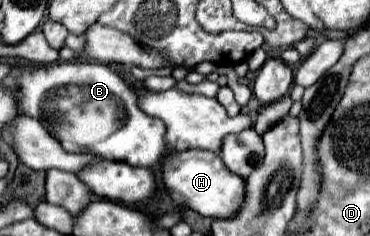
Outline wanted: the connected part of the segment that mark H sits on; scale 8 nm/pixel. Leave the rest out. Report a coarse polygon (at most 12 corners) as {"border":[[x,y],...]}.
{"border":[[173,150],[161,178],[177,206],[231,218],[243,180],[209,150]]}

